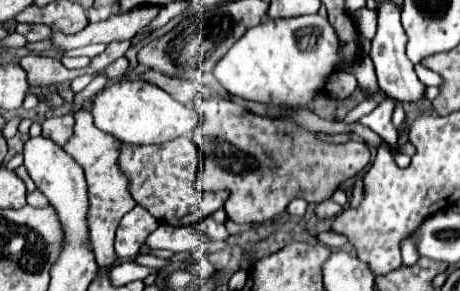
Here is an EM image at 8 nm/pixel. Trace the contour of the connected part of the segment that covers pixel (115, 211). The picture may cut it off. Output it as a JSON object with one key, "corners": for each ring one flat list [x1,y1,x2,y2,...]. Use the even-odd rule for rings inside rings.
{"corners":[[88,109,75,113,74,119,74,133,63,149,86,171,90,207,98,207,98,241,114,245,114,233,120,219,136,207,136,201,128,193,128,179,118,167,118,153,122,143,112,135,98,131]]}

